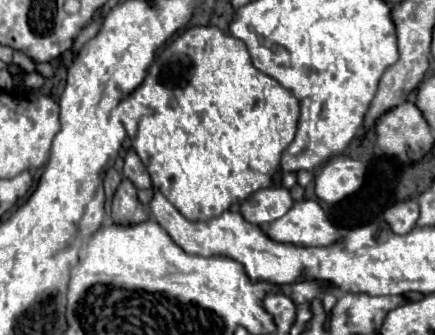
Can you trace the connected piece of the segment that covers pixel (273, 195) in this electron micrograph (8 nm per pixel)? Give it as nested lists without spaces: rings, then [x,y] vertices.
[[[284,186],[262,188],[242,202],[240,212],[250,224],[266,226],[268,222],[282,218],[292,208],[292,204],[294,200]]]

